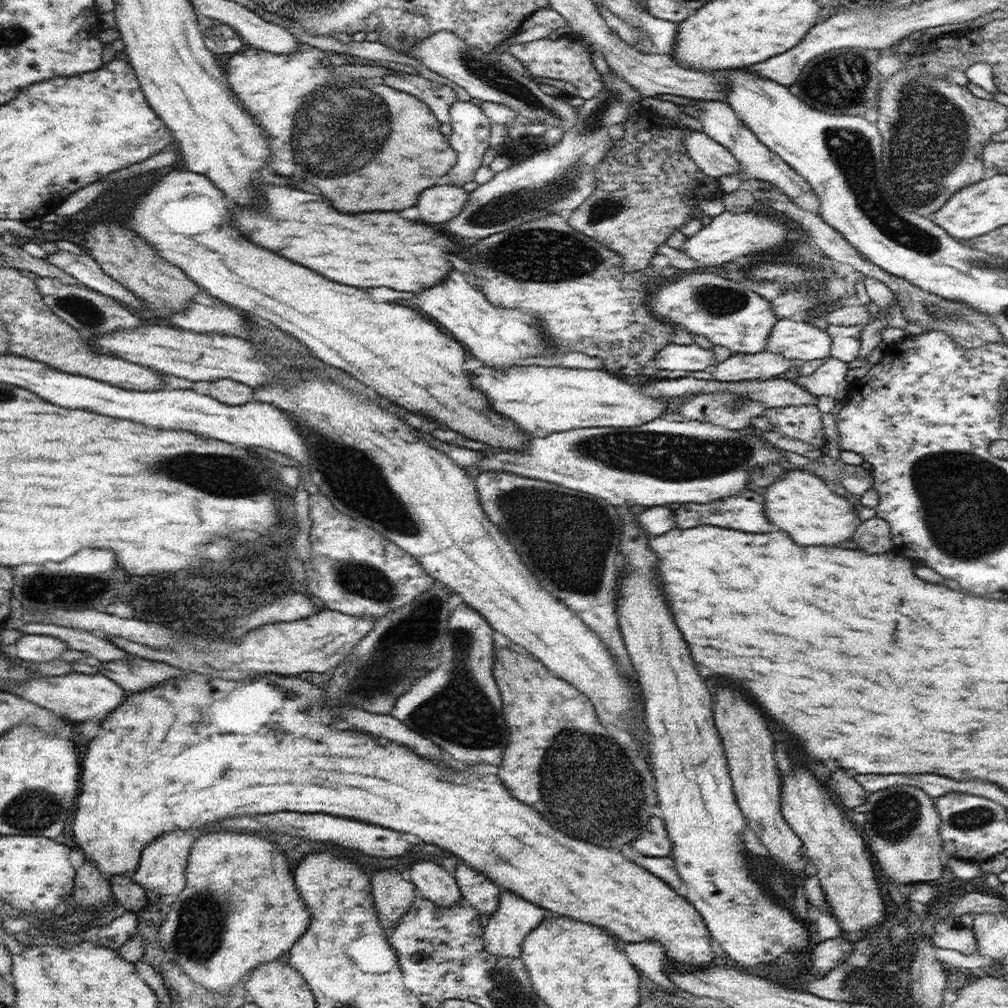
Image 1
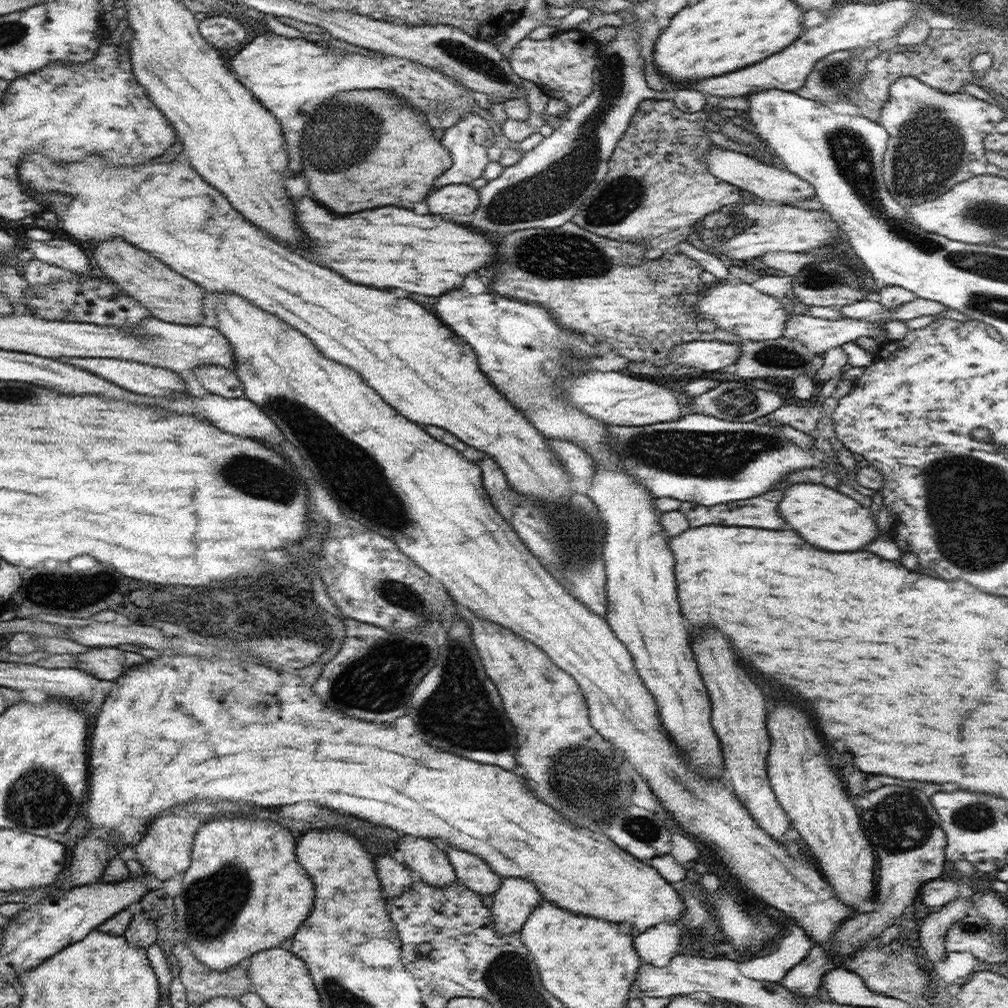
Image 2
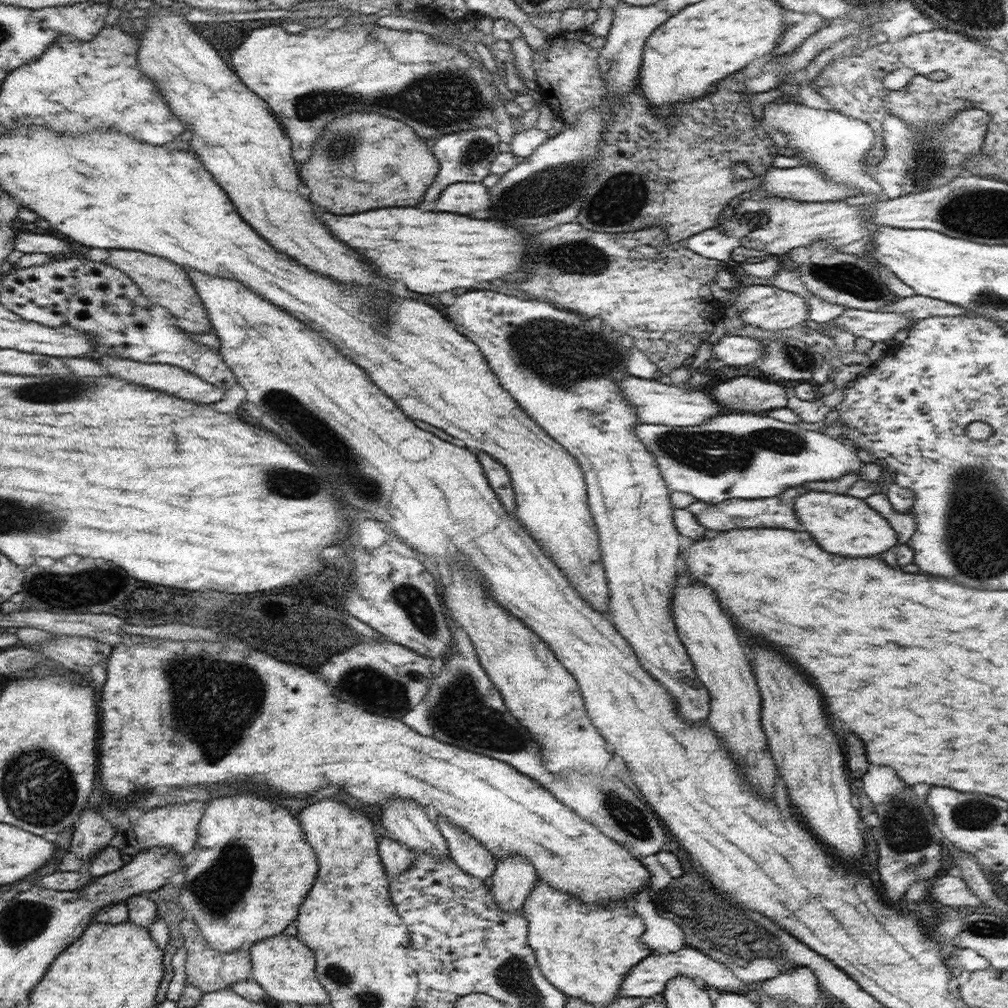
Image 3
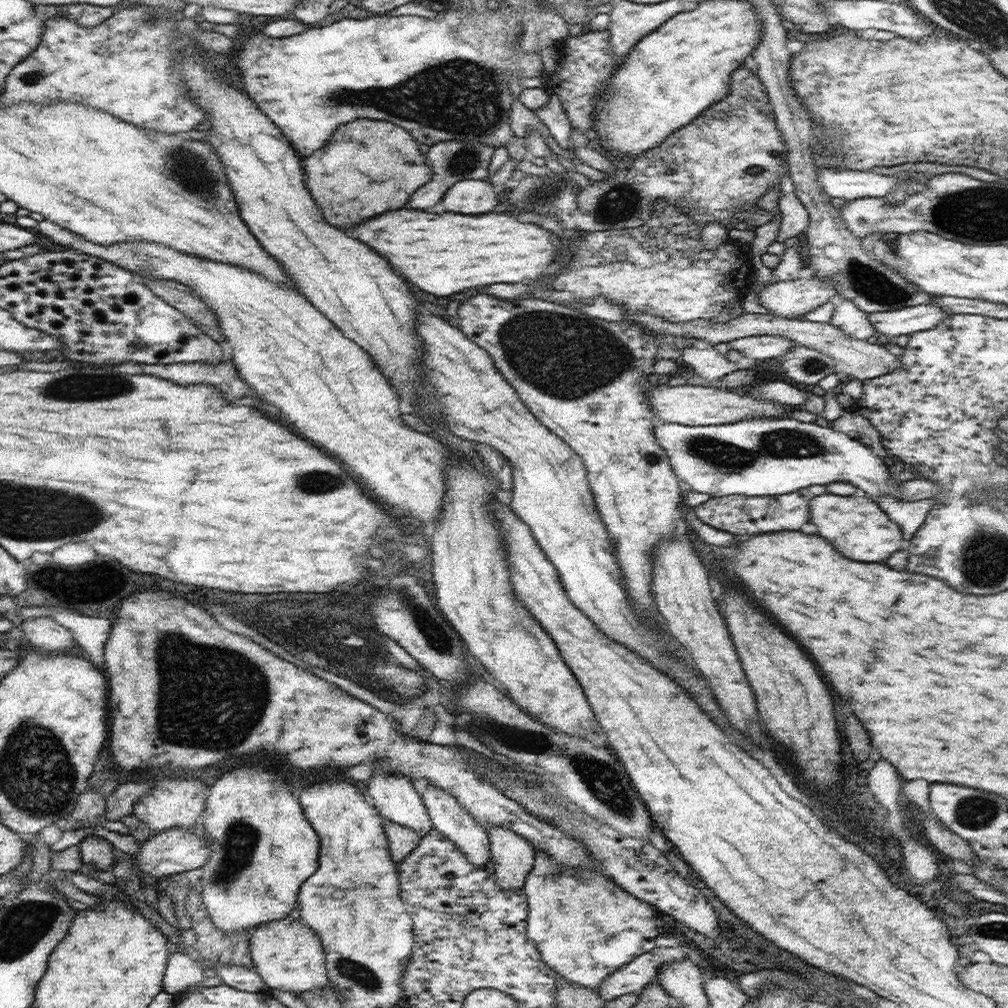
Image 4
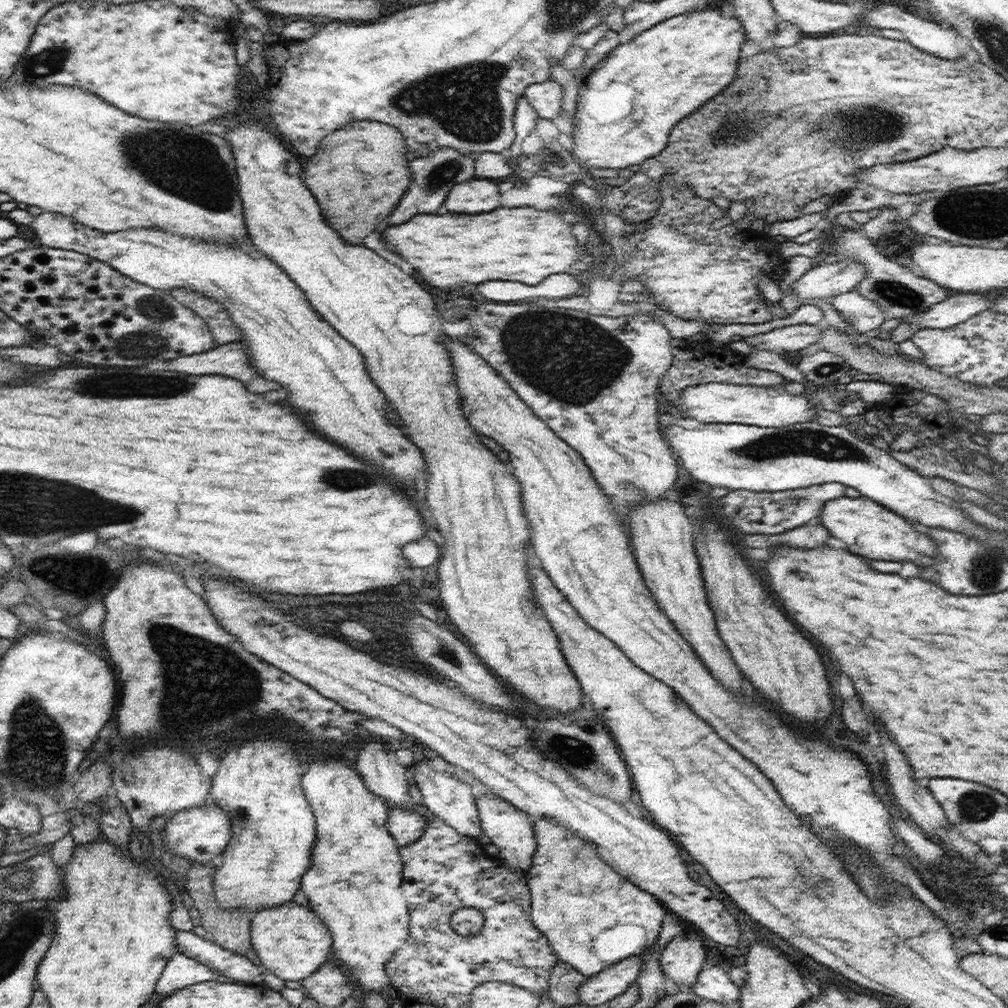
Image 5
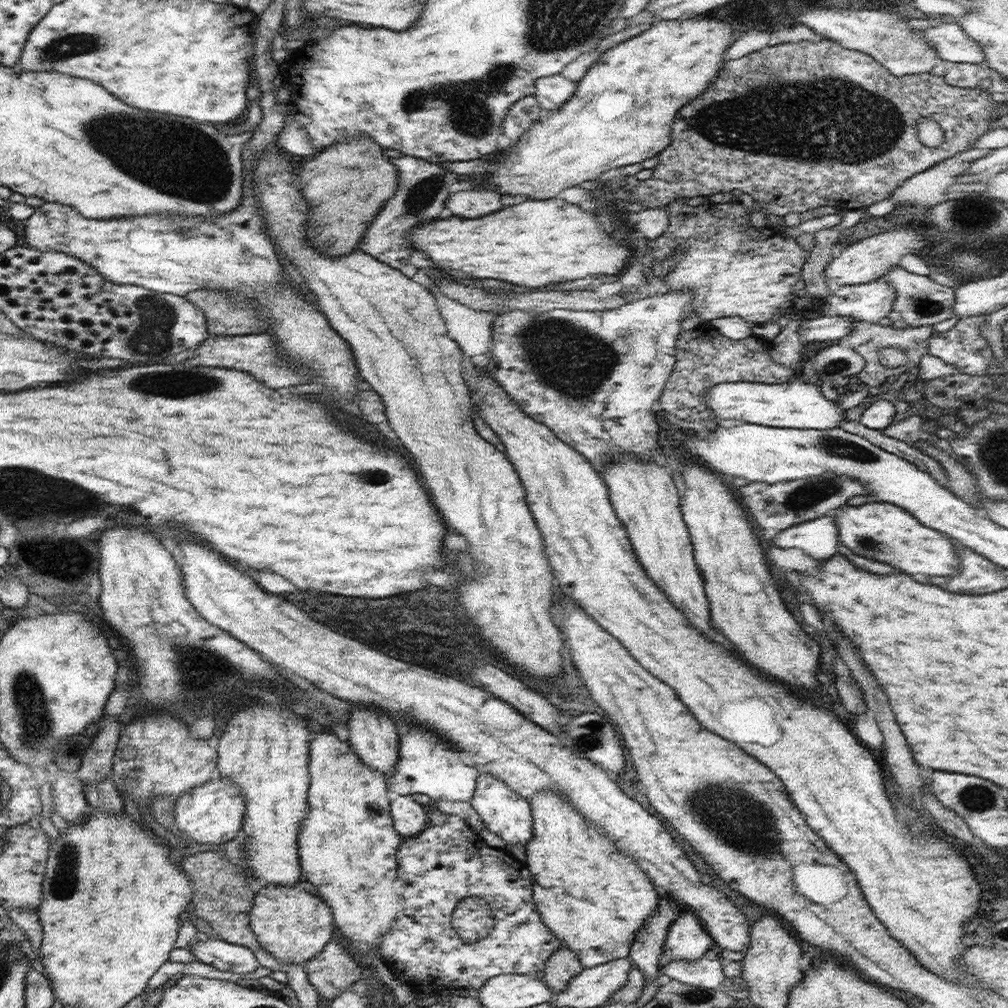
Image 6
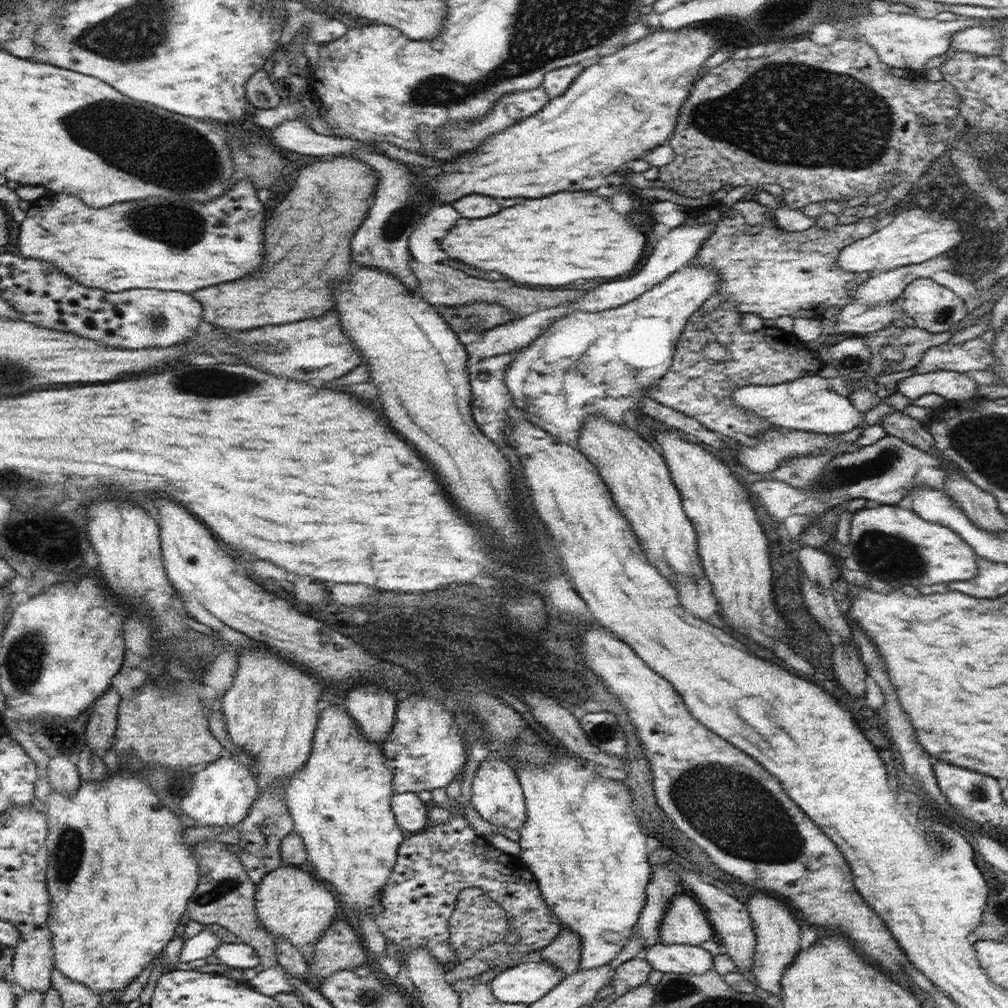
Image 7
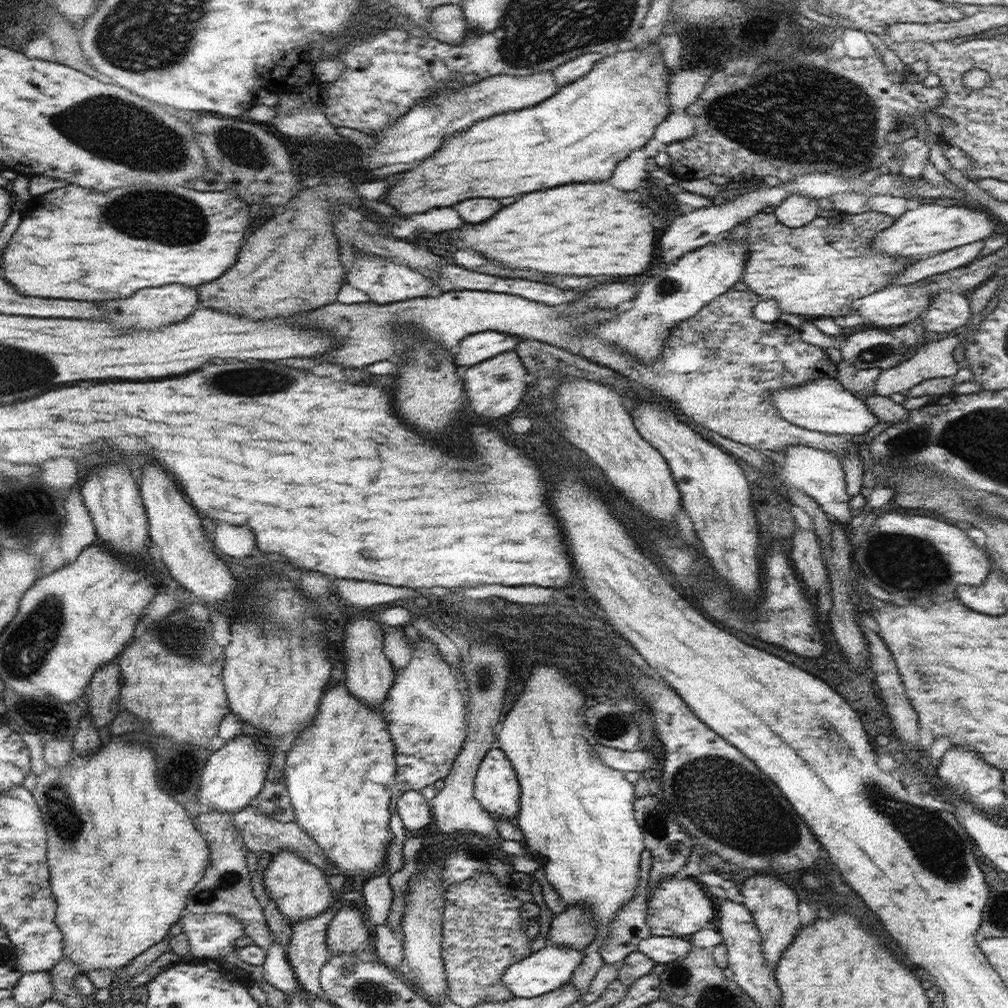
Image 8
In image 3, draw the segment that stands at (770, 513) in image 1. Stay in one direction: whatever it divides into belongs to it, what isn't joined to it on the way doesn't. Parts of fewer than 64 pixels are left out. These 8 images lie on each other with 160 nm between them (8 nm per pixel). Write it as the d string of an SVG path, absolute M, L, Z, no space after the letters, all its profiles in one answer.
M804 492L794 502L800 524L814 536L822 550L842 556L876 556L896 544L896 534L886 518L882 518L864 499L834 492Z

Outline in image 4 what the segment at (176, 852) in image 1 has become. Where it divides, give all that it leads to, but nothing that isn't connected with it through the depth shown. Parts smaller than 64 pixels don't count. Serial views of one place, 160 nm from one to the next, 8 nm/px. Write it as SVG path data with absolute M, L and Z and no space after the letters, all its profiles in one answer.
M152 774L152 781L157 784L134 805L133 815L151 830L150 836L160 833L167 828L181 826L191 830L195 828L196 820L205 809L204 793L209 789L202 779L164 779Z

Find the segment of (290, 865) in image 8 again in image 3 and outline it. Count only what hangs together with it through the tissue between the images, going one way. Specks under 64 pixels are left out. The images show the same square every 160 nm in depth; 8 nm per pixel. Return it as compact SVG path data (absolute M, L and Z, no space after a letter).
M280 933L263 938L248 946L251 956L251 976L266 991L268 998L277 1005L283 1002L302 1004L325 1004L329 1002L327 990L316 974L316 959L299 938Z

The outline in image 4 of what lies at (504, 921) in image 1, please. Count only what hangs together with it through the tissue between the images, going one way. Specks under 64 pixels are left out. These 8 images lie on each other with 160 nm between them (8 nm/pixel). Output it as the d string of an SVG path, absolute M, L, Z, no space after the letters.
M491 825L487 830L491 844L490 868L495 874L497 885L502 890L523 888L528 873L533 869L536 850L519 834L503 826Z

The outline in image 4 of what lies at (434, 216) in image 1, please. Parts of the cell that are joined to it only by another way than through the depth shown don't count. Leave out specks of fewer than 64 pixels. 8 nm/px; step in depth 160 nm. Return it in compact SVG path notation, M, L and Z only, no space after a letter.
M466 179L456 182L442 198L448 212L484 214L498 204L498 196L489 180Z

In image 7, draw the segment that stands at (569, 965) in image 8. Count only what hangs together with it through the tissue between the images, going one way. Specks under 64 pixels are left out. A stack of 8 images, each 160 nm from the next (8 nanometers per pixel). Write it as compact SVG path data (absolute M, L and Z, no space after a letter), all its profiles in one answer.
M547 960L517 963L496 975L490 983L500 1002L530 1005L546 996L563 978L563 972Z

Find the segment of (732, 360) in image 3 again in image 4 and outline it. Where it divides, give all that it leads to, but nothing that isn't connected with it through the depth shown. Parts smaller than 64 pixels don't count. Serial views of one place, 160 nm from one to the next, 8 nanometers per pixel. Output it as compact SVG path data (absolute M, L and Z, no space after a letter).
M774 335L747 336L728 342L730 348L738 350L742 356L754 358L754 360L766 360L766 358L781 356L796 345L786 336Z

